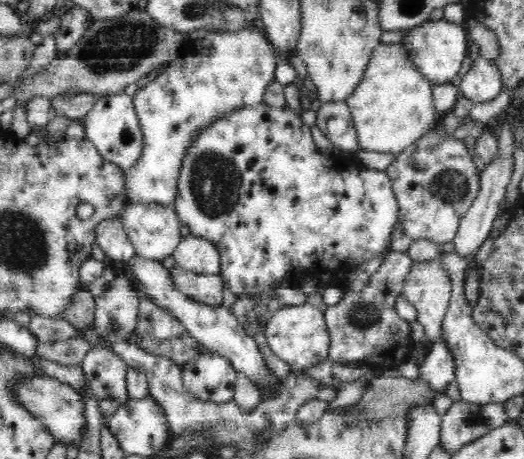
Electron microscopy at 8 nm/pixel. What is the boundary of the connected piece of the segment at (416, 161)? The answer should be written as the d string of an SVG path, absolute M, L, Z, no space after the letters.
M435 124L425 130L422 138L413 146L397 154L386 174L390 177L392 190L399 205L399 223L403 225L405 235L409 235L413 240L429 239L441 246L453 242L460 221L480 190L480 172L463 139L447 134L444 125Z

